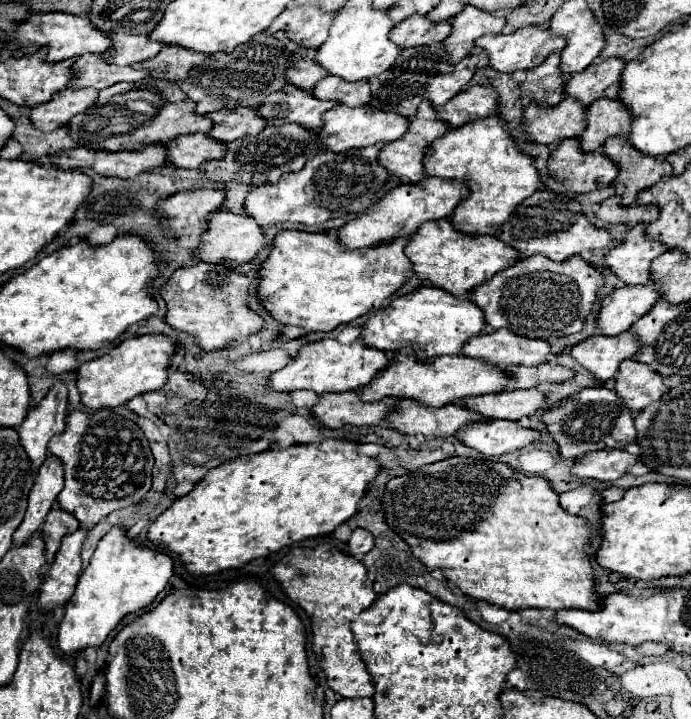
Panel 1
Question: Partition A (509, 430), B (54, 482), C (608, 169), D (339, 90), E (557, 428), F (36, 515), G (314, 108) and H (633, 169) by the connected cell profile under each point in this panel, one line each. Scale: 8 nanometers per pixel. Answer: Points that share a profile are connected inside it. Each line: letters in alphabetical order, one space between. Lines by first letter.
A
B F
C
D
E
G
H

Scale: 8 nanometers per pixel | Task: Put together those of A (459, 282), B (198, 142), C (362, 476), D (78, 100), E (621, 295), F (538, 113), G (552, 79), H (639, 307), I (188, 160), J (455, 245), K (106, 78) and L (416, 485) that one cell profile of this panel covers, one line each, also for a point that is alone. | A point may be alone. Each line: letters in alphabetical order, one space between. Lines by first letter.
A J
B I
C
D
E H
F
G
K
L

